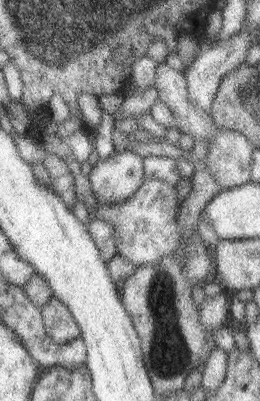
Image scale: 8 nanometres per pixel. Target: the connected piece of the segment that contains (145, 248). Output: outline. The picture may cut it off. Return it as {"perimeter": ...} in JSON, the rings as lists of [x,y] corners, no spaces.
{"perimeter":[[[144,175],[141,185],[125,201],[98,204],[95,219],[105,220],[113,226],[116,255],[137,267],[141,264],[153,264],[179,248],[181,229],[175,218],[180,205],[174,185]]]}

